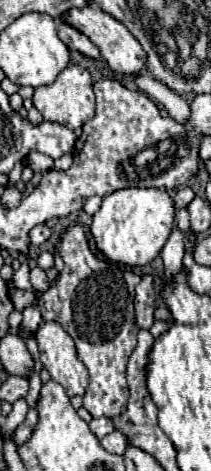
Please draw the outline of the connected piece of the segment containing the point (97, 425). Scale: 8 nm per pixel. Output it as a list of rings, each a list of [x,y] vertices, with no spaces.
[[[92,418],[90,430],[92,430],[98,438],[104,438],[106,434],[110,434],[110,432],[114,430],[114,424],[112,424],[110,418]]]

